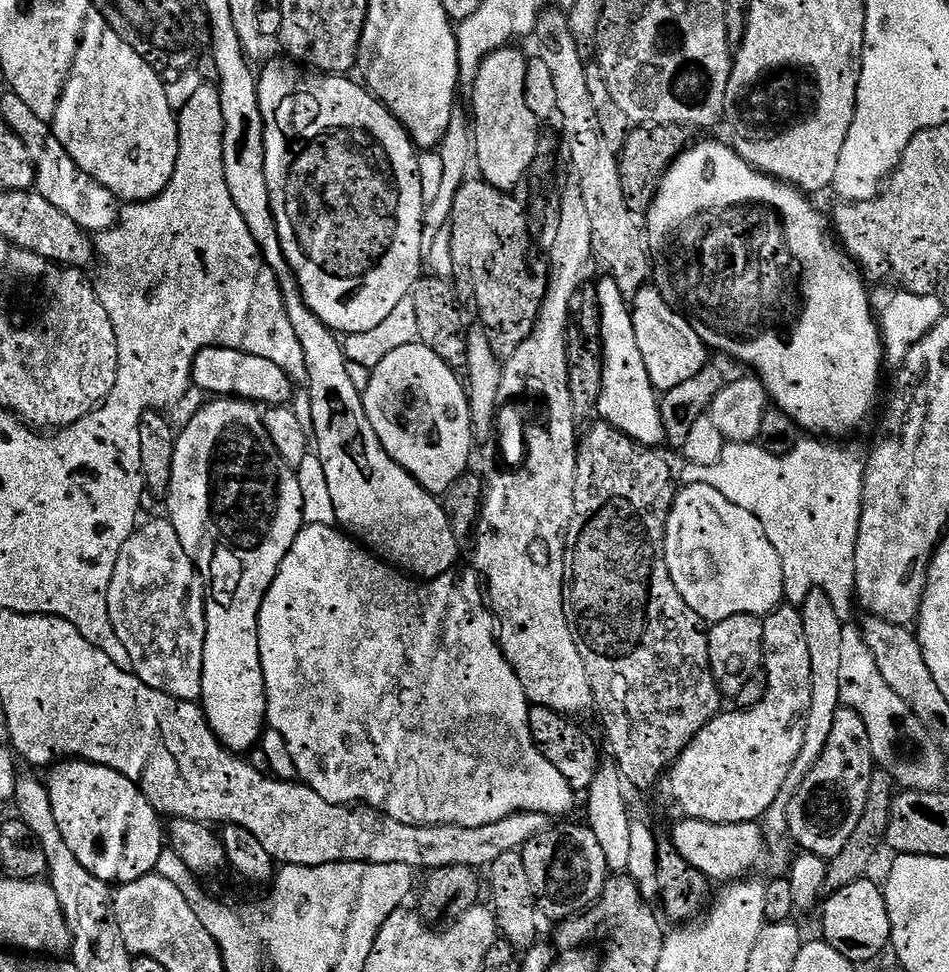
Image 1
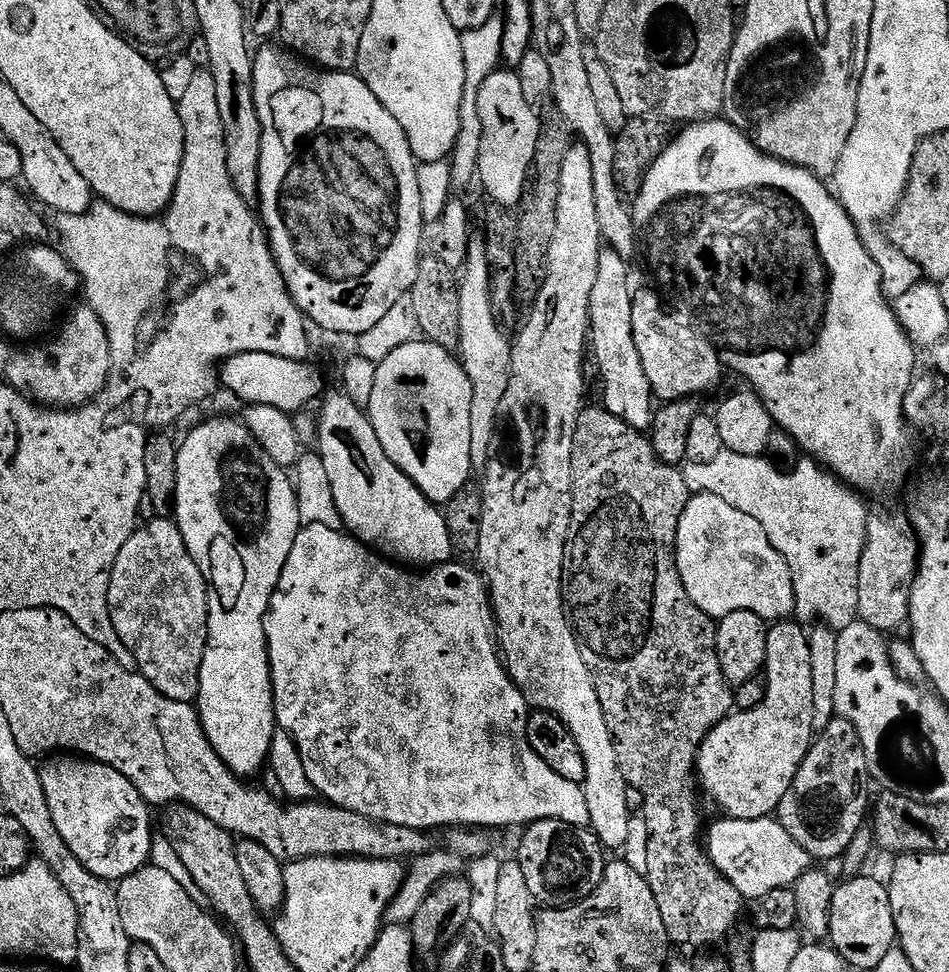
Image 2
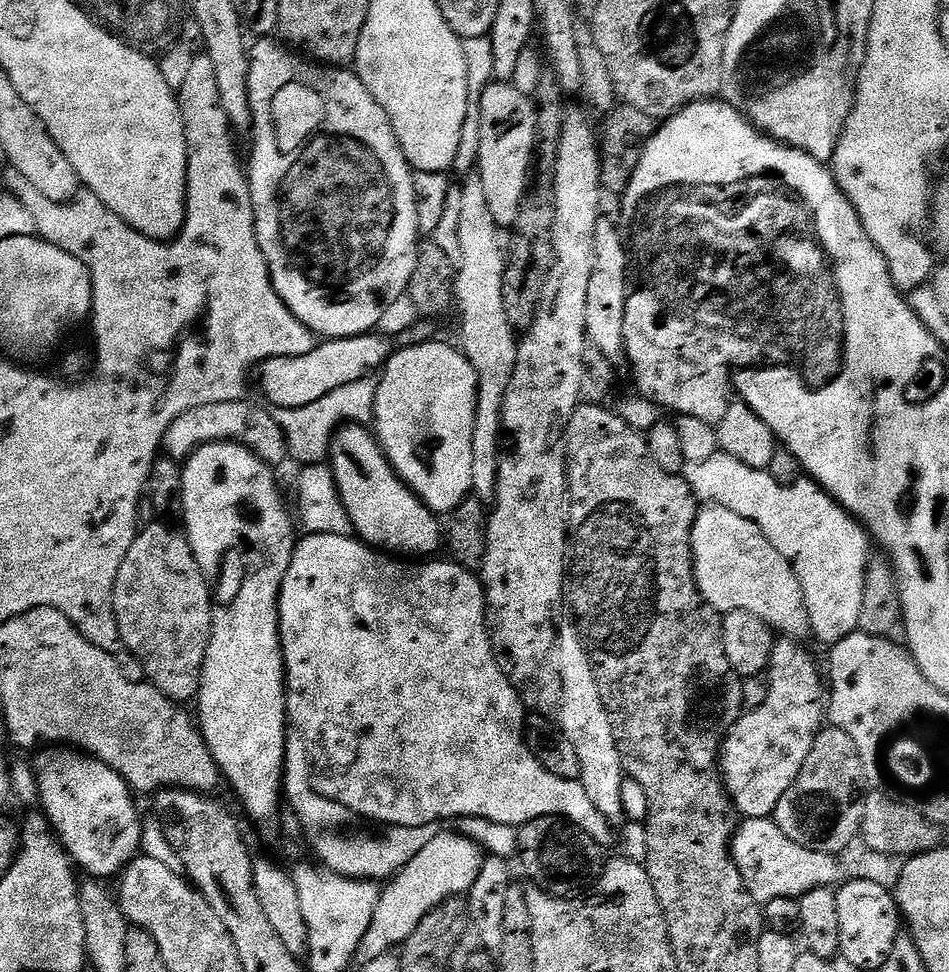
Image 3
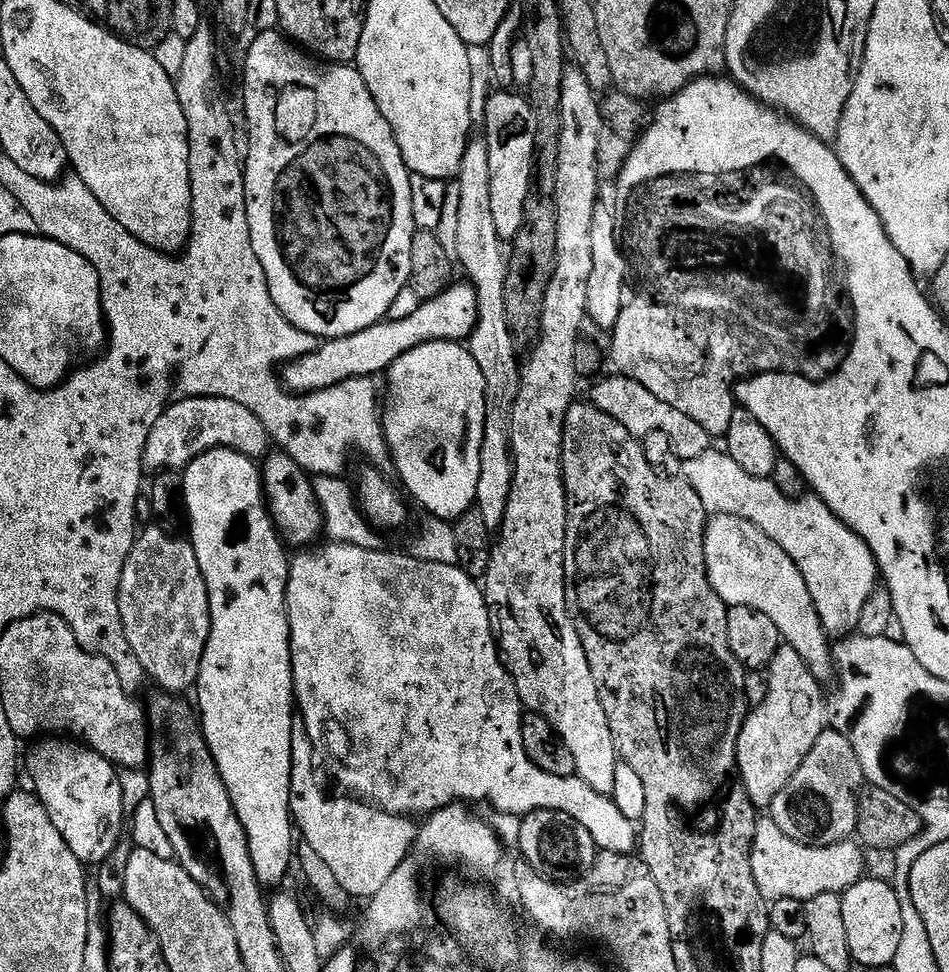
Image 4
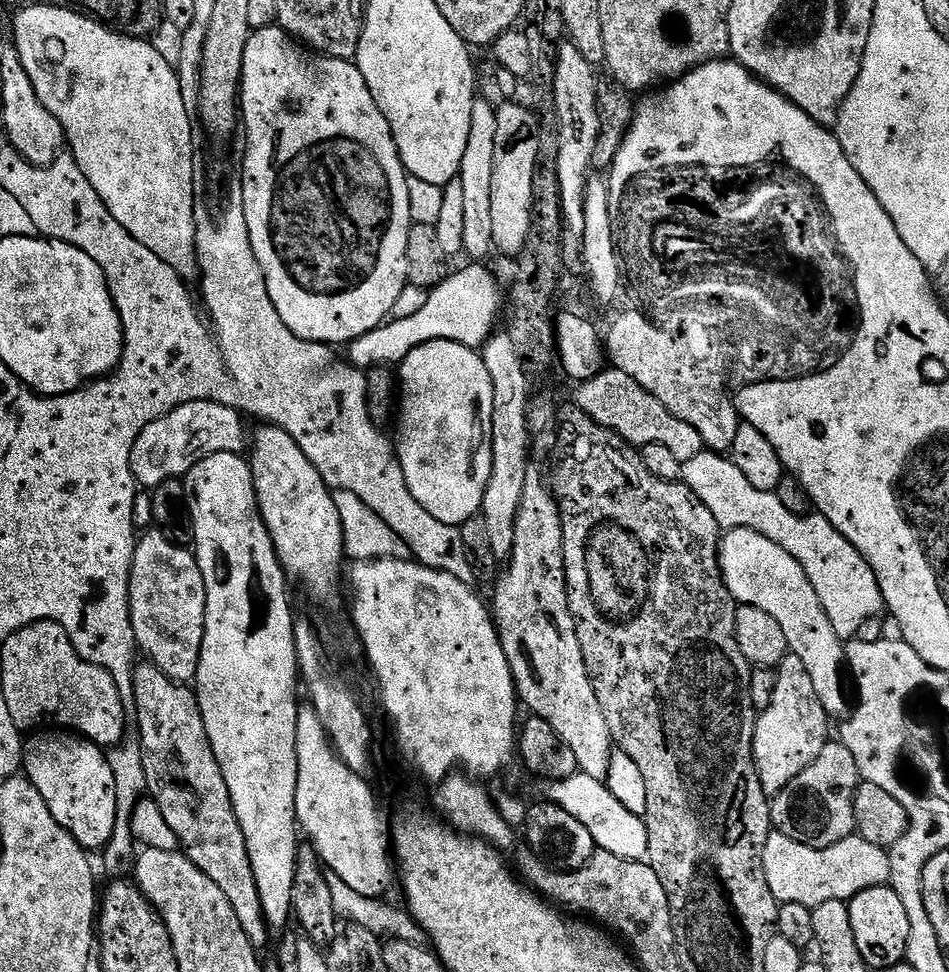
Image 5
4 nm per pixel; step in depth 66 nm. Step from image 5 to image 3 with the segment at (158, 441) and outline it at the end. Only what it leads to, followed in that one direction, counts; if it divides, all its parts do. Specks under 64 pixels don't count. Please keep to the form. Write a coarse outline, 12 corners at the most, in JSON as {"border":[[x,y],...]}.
{"border":[[247,399],[178,414],[163,451],[184,462],[203,444],[234,440],[266,463],[289,459],[267,407]]}

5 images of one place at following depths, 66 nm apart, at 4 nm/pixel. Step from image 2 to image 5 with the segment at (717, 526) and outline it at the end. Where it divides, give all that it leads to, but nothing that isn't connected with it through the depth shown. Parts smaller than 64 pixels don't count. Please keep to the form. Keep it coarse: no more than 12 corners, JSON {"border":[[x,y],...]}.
{"border":[[729,528],[720,571],[766,610],[829,717],[847,713],[846,648],[806,570],[778,542]]}

